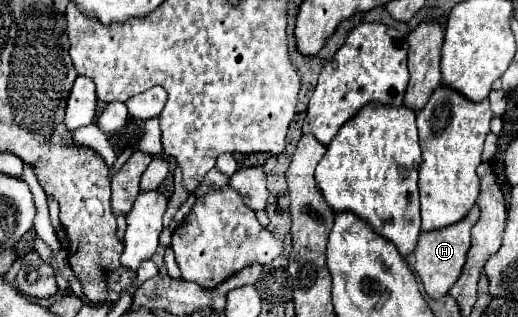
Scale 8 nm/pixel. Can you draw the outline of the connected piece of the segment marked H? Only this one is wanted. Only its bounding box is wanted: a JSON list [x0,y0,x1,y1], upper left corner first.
[415,205,479,299]

